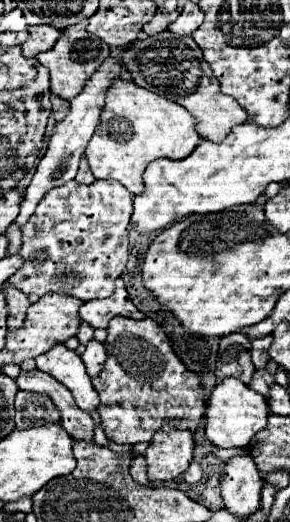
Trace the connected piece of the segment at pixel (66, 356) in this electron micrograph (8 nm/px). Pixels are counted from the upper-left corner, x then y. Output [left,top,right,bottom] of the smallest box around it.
[36,344,100,412]

